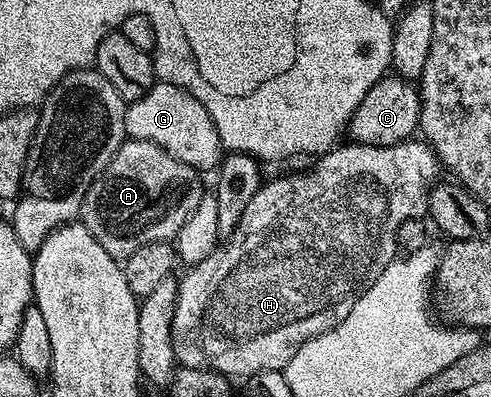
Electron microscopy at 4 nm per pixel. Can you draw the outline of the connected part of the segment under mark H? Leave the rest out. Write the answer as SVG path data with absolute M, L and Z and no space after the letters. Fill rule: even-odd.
M406 141L390 147L376 147L362 143L346 142L338 145L332 151L326 151L316 160L314 167L301 171L298 175L281 175L278 179L262 182L261 187L251 197L251 205L243 209L243 217L239 217L239 225L229 236L207 257L207 261L199 261L188 268L185 276L180 276L177 284L177 304L175 317L171 321L171 337L173 338L173 358L181 367L203 367L210 371L218 371L226 377L241 375L248 377L261 371L284 372L285 366L295 357L298 347L314 339L317 335L327 333L335 325L351 313L358 297L368 289L370 283L377 278L383 268L393 259L398 258L397 230L404 223L424 216L428 212L427 197L429 188L438 182L439 164L433 148L424 141Z

